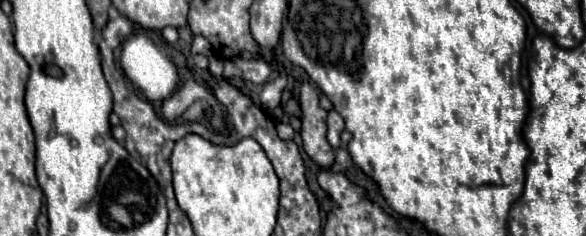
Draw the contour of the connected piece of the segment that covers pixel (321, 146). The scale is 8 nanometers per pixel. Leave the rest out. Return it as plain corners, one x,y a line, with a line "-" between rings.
304,83
300,89
300,109
302,109
302,147
308,157
322,169
330,169
334,163
334,149
326,139
326,111
318,103
318,91

